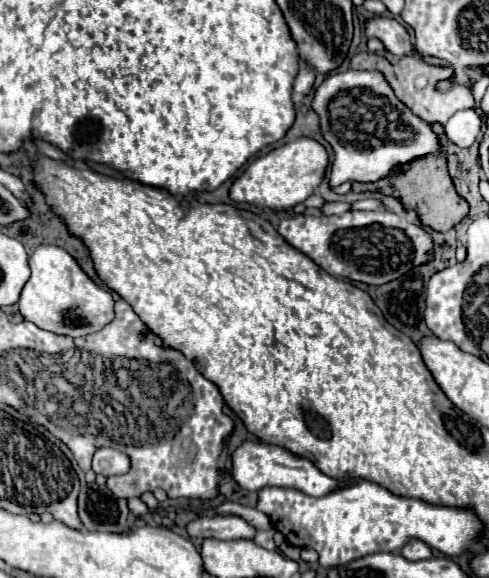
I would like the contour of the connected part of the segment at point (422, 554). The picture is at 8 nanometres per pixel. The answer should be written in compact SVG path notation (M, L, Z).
M418 539L406 543L400 553L410 561L422 561L422 559L430 559L432 557L432 549L424 541L418 541Z

